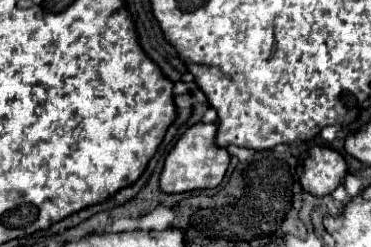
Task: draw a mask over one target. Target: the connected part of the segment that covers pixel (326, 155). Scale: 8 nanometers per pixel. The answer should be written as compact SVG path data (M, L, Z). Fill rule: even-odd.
M312 146L304 160L300 184L314 196L326 196L334 192L344 176L346 162L336 150L332 150L330 146Z

